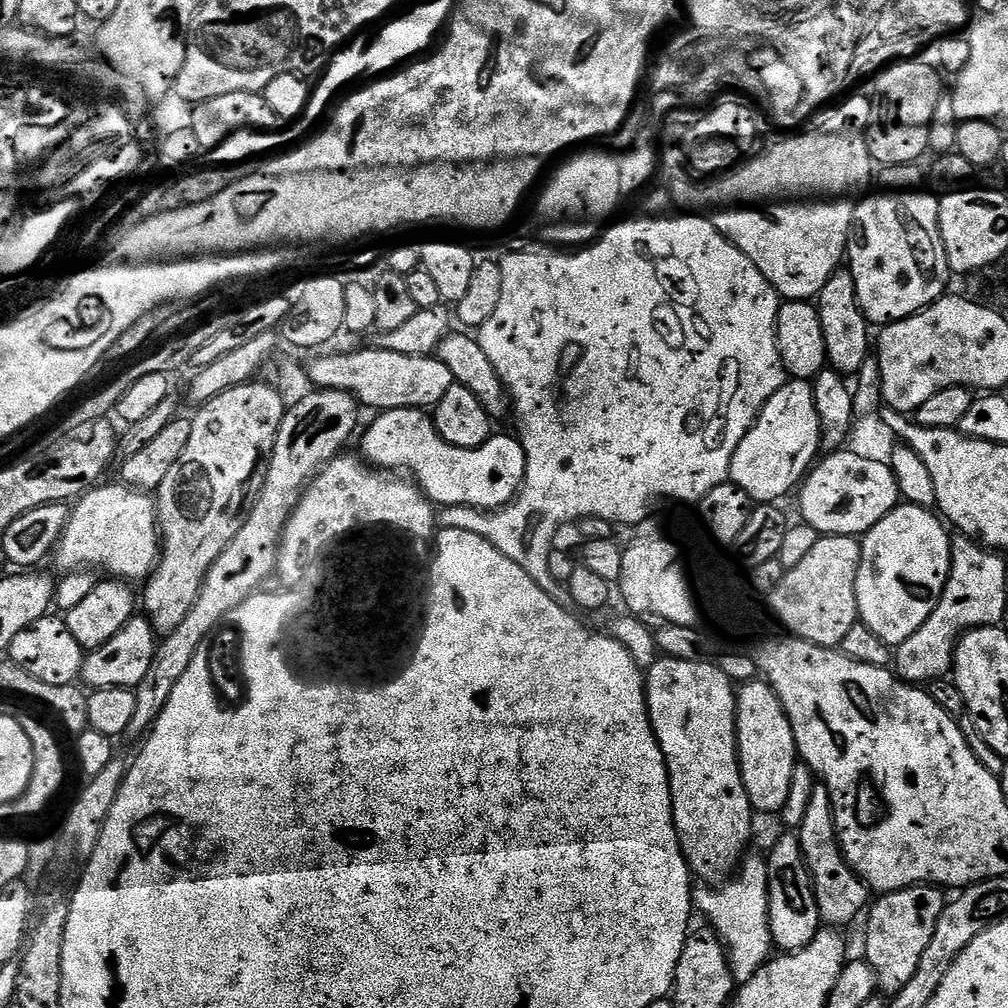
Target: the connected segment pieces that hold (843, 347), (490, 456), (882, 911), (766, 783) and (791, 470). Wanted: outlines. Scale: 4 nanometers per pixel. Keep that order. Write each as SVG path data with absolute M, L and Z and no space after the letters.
M844 266L837 268L830 282L822 286L814 303L818 310L818 318L822 322L822 338L826 338L827 367L845 378L855 377L856 372L862 370L862 362L866 362L870 355L870 325L860 309L858 290L854 286L851 271Z
M390 408L377 416L380 417L365 430L364 441L360 444L359 451L363 459L373 469L407 474L433 505L481 510L504 508L516 499L524 484L525 448L515 435L493 434L482 446L463 448L450 446L450 442L436 433L433 417L427 411L418 408Z
M917 886L915 888L903 888L897 892L885 892L879 897L880 900L871 905L868 916L868 929L864 932L864 952L863 959L867 960L872 972L876 976L876 987L885 997L891 998L910 978L914 975L914 970L918 970L918 961L922 958L922 953L930 942L930 937L934 934L934 926L938 926L938 918L942 914L946 903L946 896L939 887Z
M763 679L739 685L736 693L736 745L742 782L753 809L757 813L783 813L786 798L790 798L790 778L794 778L798 753L790 718L786 718L786 710L776 691Z
M789 379L776 391L774 398L766 402L766 406L760 412L760 417L756 419L754 426L746 434L746 438L742 438L738 450L734 450L730 480L742 490L746 490L746 494L750 494L750 498L756 504L776 504L792 487L793 491L803 481L813 465L817 463L821 452L820 419L818 410L814 406L814 390L811 383L807 380Z

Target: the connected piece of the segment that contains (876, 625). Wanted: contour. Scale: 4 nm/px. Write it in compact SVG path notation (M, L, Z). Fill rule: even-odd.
M907 502L897 504L893 512L886 514L886 518L882 518L882 522L875 524L862 537L860 565L858 566L858 578L856 579L856 601L858 602L858 610L860 611L858 617L859 623L865 624L870 630L874 630L874 634L878 634L878 638L882 638L882 642L886 642L890 646L899 646L902 642L906 642L906 638L910 638L910 634L914 634L914 630L918 630L918 626L922 626L922 622L926 622L926 618L930 618L934 606L942 598L942 590L946 586L951 569L952 536L946 527L945 521L935 511L919 508L917 504L909 504Z

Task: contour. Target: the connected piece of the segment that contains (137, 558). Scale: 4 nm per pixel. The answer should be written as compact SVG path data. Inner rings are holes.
M107 482L101 483L99 486L85 492L83 496L75 501L68 518L68 525L64 527L64 532L60 536L60 540L54 549L54 561L56 560L58 567L64 568L60 570L97 570L96 568L101 568L104 574L107 574L109 577L119 578L125 582L133 582L132 580L143 582L151 576L152 570L156 566L156 561L160 558L160 530L156 523L156 501L149 493L137 492L136 489L128 487L128 485L123 482L115 483L116 484L107 484Z

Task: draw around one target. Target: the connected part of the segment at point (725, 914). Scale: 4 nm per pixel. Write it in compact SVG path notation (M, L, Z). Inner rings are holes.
M749 855L738 871L727 882L711 892L711 887L700 886L694 892L694 908L708 919L707 927L720 937L728 953L732 975L743 982L754 978L763 964L767 964L774 952L770 924L768 922L768 862L767 859Z

